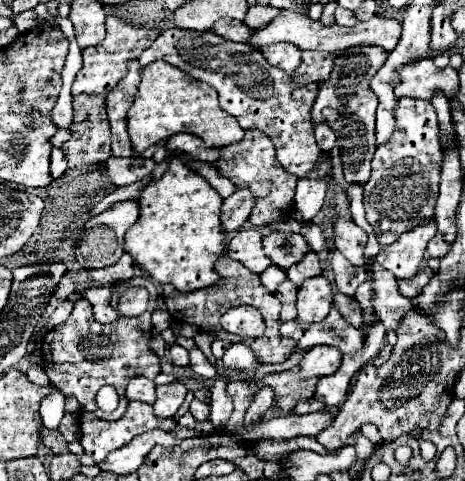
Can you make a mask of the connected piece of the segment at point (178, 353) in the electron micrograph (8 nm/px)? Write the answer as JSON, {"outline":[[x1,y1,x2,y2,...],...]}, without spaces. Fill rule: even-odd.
{"outline":[[173,344,169,348,169,354,171,354,171,360,175,366,189,366,189,356,187,356,187,350,181,348,179,344]]}

